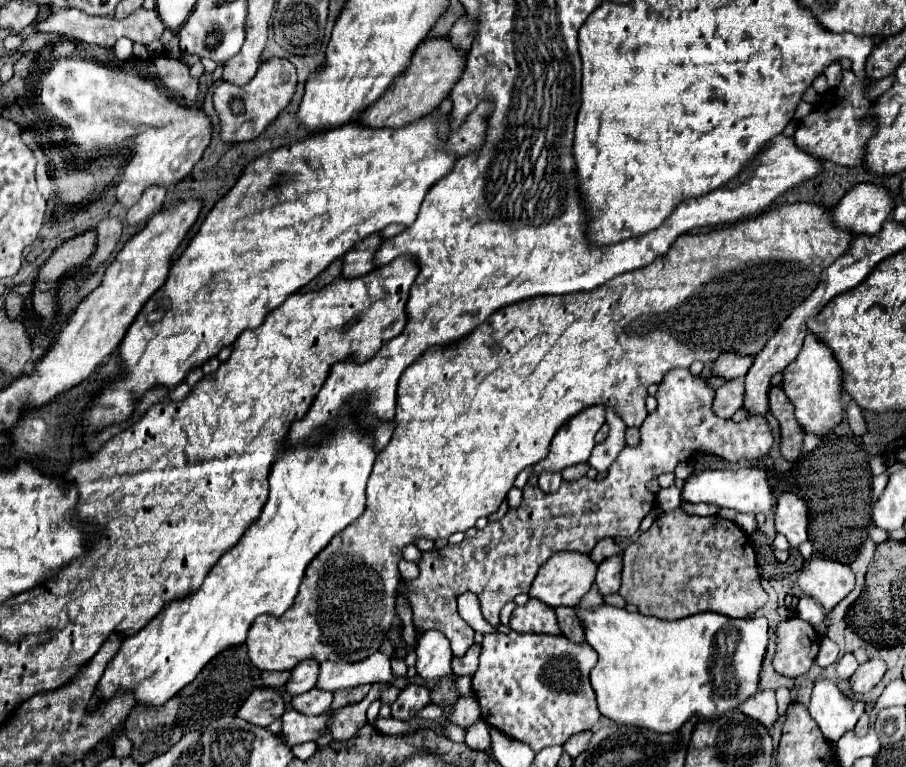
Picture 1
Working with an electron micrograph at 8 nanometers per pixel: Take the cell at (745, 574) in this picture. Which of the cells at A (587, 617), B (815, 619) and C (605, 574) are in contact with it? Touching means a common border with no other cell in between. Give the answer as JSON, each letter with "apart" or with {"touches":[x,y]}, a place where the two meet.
{"A":{"touches":[691,614]},"B":"apart","C":{"touches":[621,573]}}

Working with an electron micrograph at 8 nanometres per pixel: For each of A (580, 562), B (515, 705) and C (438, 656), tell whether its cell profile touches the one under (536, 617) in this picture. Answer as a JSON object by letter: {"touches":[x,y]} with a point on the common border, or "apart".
{"A":{"touches":[542,602]},"B":{"touches":[536,633]},"C":"apart"}

